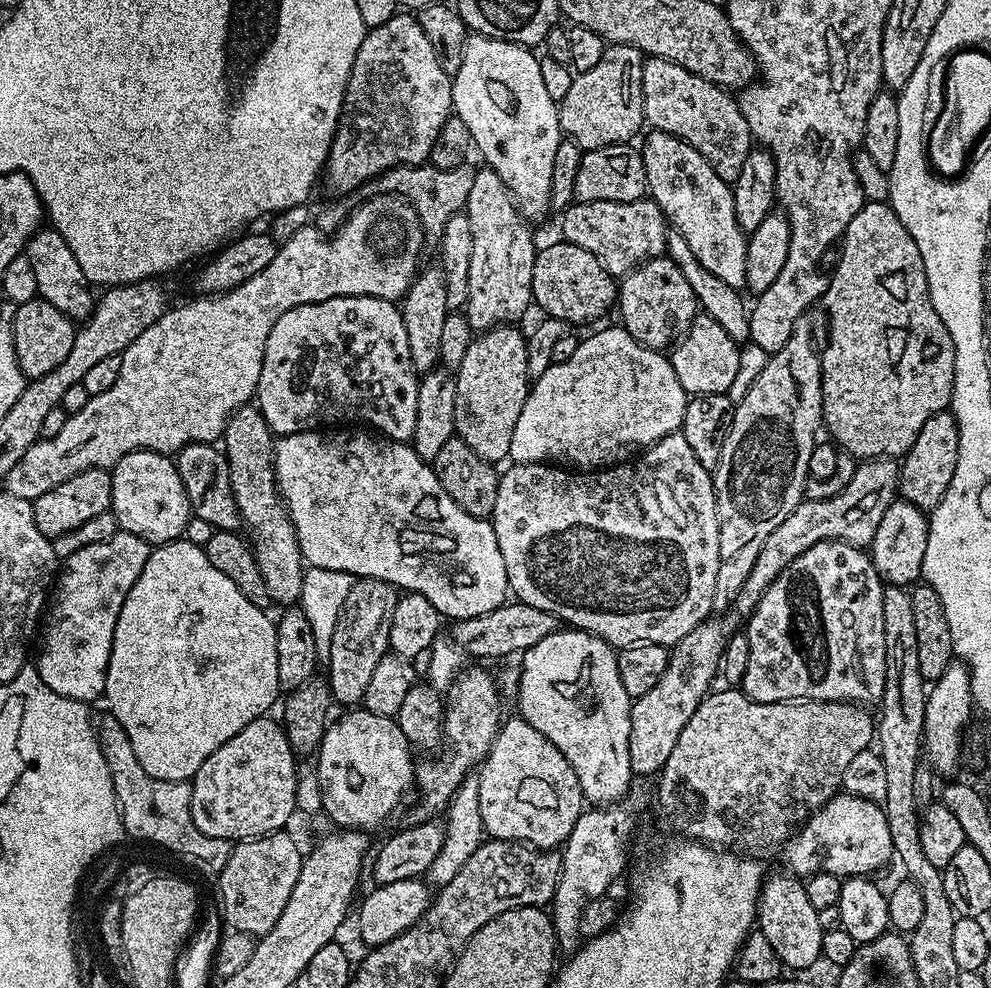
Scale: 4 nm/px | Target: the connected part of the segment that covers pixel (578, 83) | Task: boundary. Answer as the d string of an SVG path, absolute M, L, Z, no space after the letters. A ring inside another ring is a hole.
M609 43L598 66L585 72L576 72L566 98L558 101L561 133L584 152L635 141L635 136L641 135L640 127L643 129L646 124L642 106L645 59L645 53L634 46Z

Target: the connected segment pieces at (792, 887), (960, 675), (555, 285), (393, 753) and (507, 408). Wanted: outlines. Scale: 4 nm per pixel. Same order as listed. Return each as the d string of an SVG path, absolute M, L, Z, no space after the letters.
M792 874L769 875L760 890L758 905L758 930L774 946L785 969L808 968L821 959L822 938L825 928L820 924L820 913L807 898L805 881Z
M954 660L947 666L942 677L931 683L927 691L923 745L927 759L931 761L933 769L939 775L954 771L960 760L962 736L970 714L973 715L974 712L969 674L966 664Z
M534 268L532 299L545 317L564 320L569 326L596 320L618 300L618 284L605 268Z
M348 710L341 720L333 719L324 729L324 737L315 757L314 771L320 780L320 806L341 829L371 830L392 816L392 811L404 800L404 795L414 788L413 749L406 734L402 734L395 719L379 716L367 710Z
M497 326L479 333L469 344L460 368L455 369L456 397L454 426L456 436L474 450L480 459L489 462L509 459L510 438L518 414L526 406L530 387L528 342L516 326Z

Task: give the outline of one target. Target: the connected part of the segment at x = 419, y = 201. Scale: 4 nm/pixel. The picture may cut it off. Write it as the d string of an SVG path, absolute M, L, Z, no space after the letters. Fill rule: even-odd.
M465 162L456 168L442 170L433 168L431 163L403 164L397 168L386 170L375 180L367 180L362 185L368 196L381 194L395 194L410 201L418 214L420 224L424 228L424 239L429 245L439 245L442 234L446 230L446 222L454 218L456 212L464 212L464 204L470 198L470 189L474 183L474 174L477 169Z

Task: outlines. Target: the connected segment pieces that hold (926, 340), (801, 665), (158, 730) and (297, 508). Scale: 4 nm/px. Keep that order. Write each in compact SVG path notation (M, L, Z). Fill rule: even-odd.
M866 202L854 218L850 218L850 226L846 226L842 237L844 253L836 264L836 273L831 273L828 288L818 301L820 313L814 319L814 336L820 347L820 365L822 366L822 406L824 407L823 427L829 432L831 439L847 455L861 461L878 460L881 458L903 458L914 446L914 438L918 438L918 430L926 426L926 418L945 411L952 403L952 387L954 386L954 342L950 338L950 330L938 318L938 310L930 302L926 270L922 266L922 254L918 254L918 246L914 246L914 238L902 226L898 214L894 214L891 204Z
M845 540L818 542L798 554L747 617L750 663L746 666L742 691L754 702L847 700L861 706L875 705L882 698L886 682L886 642L882 639L884 589L871 555Z
M187 538L171 540L168 544L161 544L153 547L148 553L148 561L146 566L142 566L142 574L138 574L138 582L134 582L134 586L130 586L130 594L126 594L126 602L122 602L122 614L118 614L118 626L114 626L114 642L110 650L110 662L106 670L106 686L104 687L103 699L108 700L107 711L118 722L122 722L122 730L126 730L126 734L130 738L130 746L134 746L134 758L138 758L138 762L142 766L142 770L146 770L146 774L150 774L150 778L158 778L159 780L179 780L181 782L191 781L196 771L202 766L202 762L206 762L206 758L210 758L210 754L214 754L214 750L218 750L218 746L222 746L222 742L230 742L230 738L234 738L234 734L238 734L238 730L250 726L250 722L267 717L268 712L272 708L272 703L281 695L282 689L278 682L278 646L276 645L276 625L273 617L268 617L269 613L263 608L254 606L254 602L250 602L250 598L246 598L246 594L242 594L242 590L238 590L238 586L234 586L234 582L230 582L230 578L226 578L226 574L222 574L222 570L218 570L210 562L210 558L206 558L203 547L199 544L192 544Z
M315 430L281 435L275 441L272 450L276 487L280 490L280 497L288 505L288 516L292 519L300 554L305 565L325 568L331 572L345 572L354 578L381 580L404 592L417 592L422 594L422 598L430 598L430 602L434 602L441 617L448 619L449 616L449 621L452 622L474 618L489 609L503 605L506 600L504 592L506 596L509 591L508 575L506 574L506 562L502 562L502 550L498 550L498 542L491 523L487 519L472 517L466 510L460 508L458 502L454 502L453 498L450 498L450 495L446 494L446 490L442 488L442 483L435 476L433 465L423 460L412 449L411 443L393 440L372 430L344 431L348 430Z

